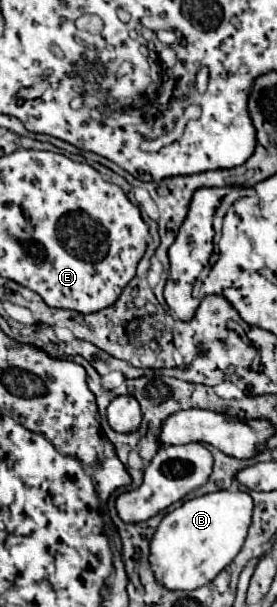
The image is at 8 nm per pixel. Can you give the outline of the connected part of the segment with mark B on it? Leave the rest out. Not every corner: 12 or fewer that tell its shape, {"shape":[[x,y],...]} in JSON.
{"shape":[[215,491],[167,513],[149,565],[169,591],[211,583],[241,551],[253,499]]}

